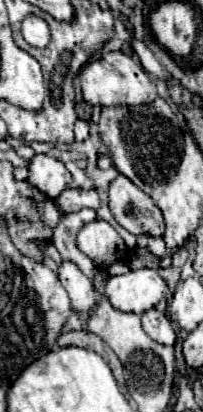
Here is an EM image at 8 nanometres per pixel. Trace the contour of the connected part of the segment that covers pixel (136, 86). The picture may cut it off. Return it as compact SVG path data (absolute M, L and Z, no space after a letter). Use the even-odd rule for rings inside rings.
M108 52L102 60L88 62L80 72L80 84L84 100L92 106L138 106L138 104L152 104L156 94L156 84L130 56L122 52Z

